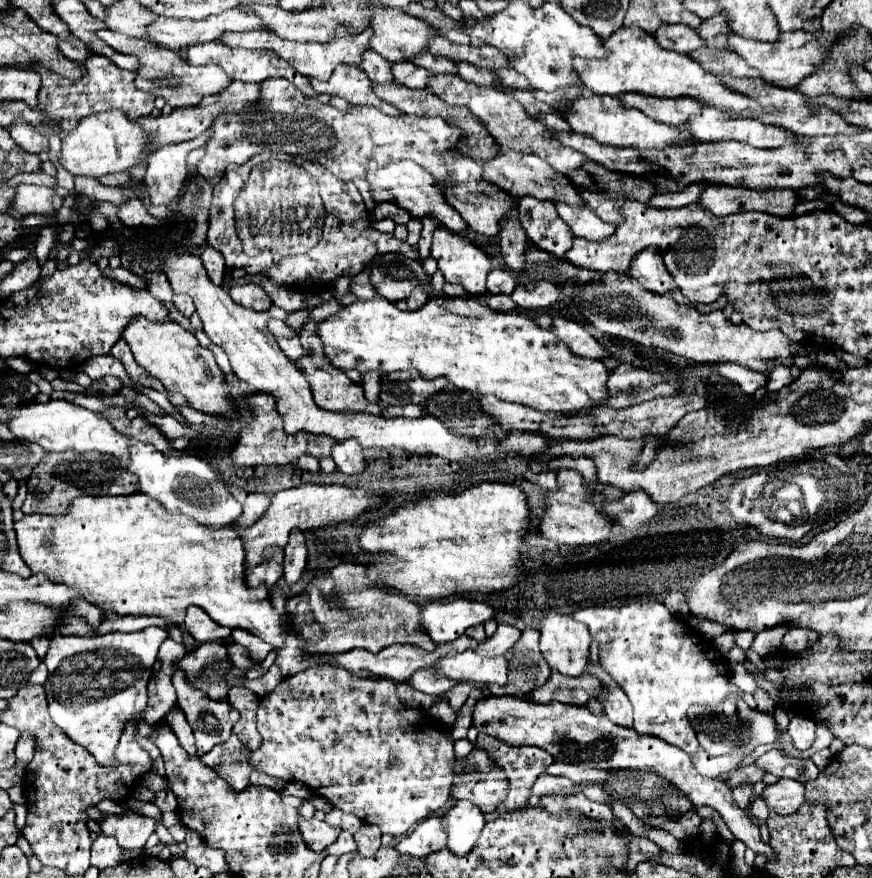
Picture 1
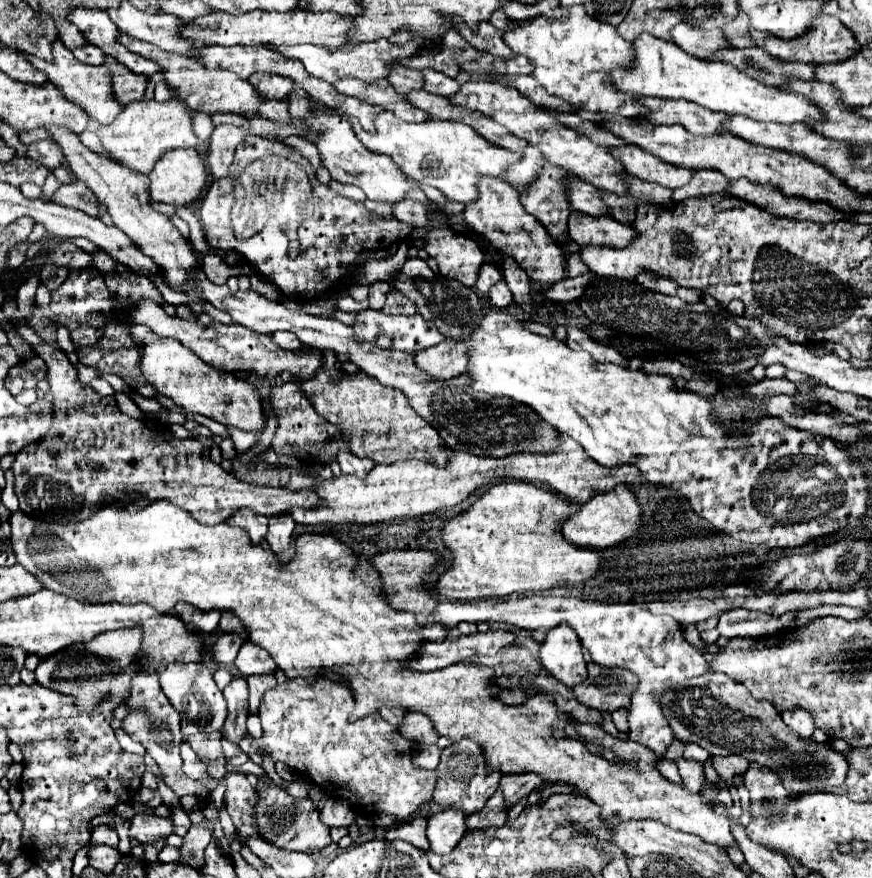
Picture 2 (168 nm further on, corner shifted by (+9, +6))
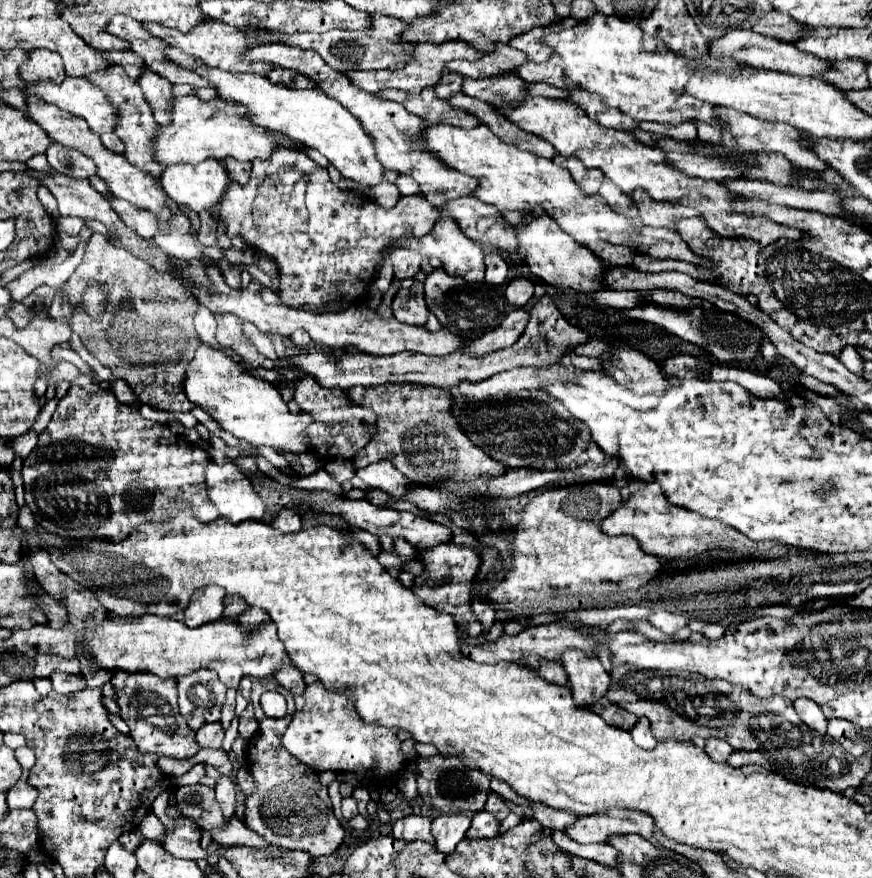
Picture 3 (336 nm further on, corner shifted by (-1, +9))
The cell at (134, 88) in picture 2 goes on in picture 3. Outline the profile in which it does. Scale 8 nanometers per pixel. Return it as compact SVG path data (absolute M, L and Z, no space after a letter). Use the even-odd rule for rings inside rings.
M141 68L139 86L145 92L145 100L149 102L157 124L167 124L169 122L169 100L173 98L171 82L151 72L149 68Z

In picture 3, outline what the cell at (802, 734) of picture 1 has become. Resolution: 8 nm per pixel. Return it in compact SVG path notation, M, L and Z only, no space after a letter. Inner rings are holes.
M799 698L793 702L799 718L813 730L825 734L827 732L827 718L823 716L823 712L817 708L817 704L809 698Z

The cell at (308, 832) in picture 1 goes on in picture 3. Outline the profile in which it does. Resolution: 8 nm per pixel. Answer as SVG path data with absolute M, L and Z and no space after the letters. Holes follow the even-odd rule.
M257 734L252 739L256 740L255 753L246 761L257 782L257 792L245 800L245 826L261 834L273 846L303 850L311 856L333 854L341 846L345 830L333 814L327 788L317 780L313 770L301 766L299 760L281 746L281 740L259 742Z

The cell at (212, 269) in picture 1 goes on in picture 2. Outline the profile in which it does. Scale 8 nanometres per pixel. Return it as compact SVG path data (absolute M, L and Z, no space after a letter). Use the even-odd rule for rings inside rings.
M205 255L201 259L201 269L205 271L207 279L215 285L225 285L229 277L237 277L243 269L235 269L227 265L219 255Z

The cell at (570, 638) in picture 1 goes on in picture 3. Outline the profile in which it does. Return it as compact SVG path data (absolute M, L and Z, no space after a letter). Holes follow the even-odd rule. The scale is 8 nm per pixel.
M569 648L563 652L561 666L569 676L575 706L587 708L591 704L597 704L605 696L611 678L595 654Z

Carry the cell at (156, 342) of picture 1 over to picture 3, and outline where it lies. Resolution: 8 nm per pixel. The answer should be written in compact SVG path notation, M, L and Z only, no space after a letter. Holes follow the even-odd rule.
M205 344L199 346L199 354L189 364L189 370L185 374L183 390L189 402L201 406L235 438L247 440L253 446L267 444L275 450L293 454L305 452L309 448L303 430L311 424L311 418L305 414L293 416L271 382L249 376L243 368L239 368L231 358L227 358L219 350L213 350Z

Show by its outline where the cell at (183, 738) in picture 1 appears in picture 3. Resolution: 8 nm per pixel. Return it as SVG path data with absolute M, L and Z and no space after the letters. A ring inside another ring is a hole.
M221 776L215 782L215 794L217 794L217 802L223 808L225 818L235 816L235 794L237 794L235 782L231 778L227 778L227 776Z

